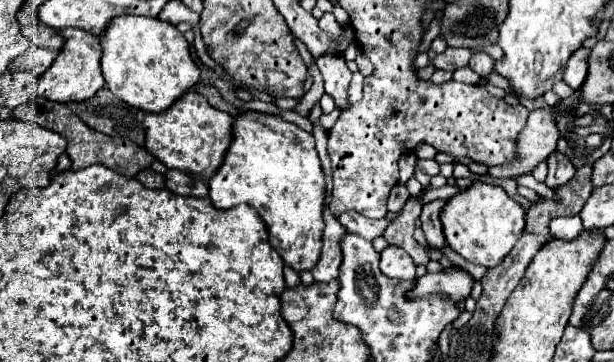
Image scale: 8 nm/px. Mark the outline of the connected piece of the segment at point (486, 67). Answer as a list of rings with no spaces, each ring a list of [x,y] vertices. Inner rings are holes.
[[[476,52],[476,54],[470,58],[470,68],[476,70],[480,76],[488,76],[488,74],[492,74],[494,60],[492,60],[486,52]]]

